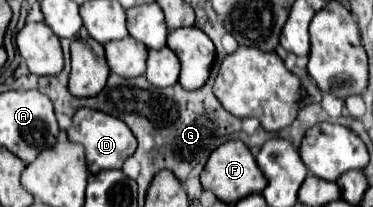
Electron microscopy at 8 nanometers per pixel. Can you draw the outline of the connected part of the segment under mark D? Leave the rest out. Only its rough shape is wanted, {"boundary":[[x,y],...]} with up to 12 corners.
{"boundary":[[91,108],[67,130],[93,174],[121,168],[137,148],[127,124]]}

